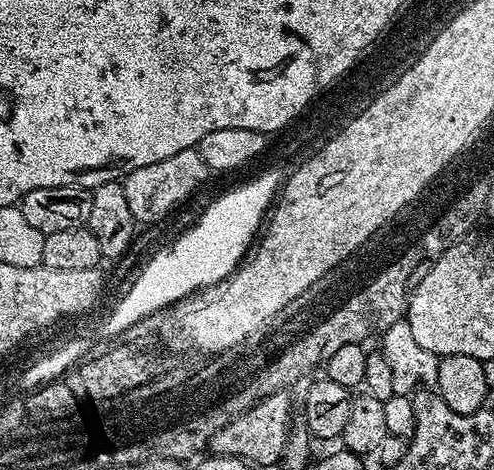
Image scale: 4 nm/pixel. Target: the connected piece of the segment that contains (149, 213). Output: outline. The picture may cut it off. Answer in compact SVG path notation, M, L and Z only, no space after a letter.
M194 147L173 153L173 157L165 157L165 161L153 161L153 165L132 167L124 175L127 176L122 176L121 182L125 197L139 225L165 218L178 203L185 202L209 178L205 161L201 161L201 153Z

